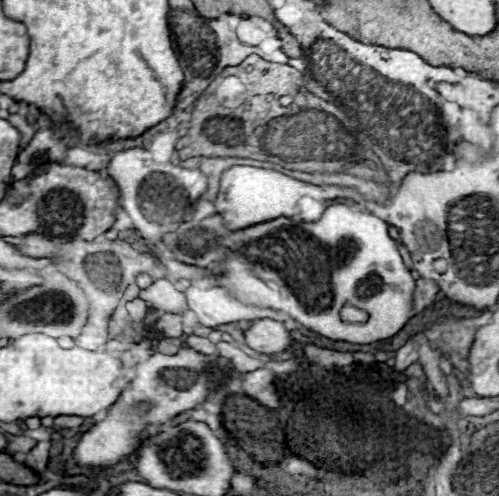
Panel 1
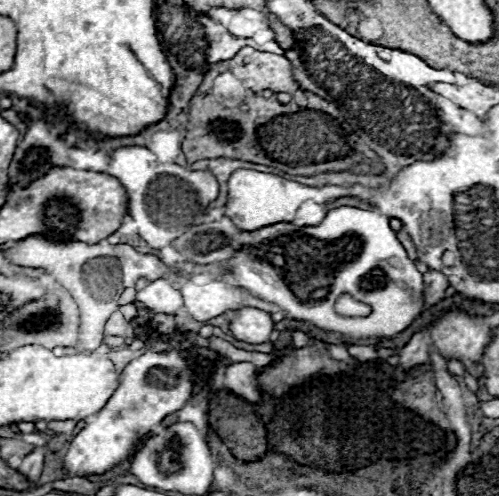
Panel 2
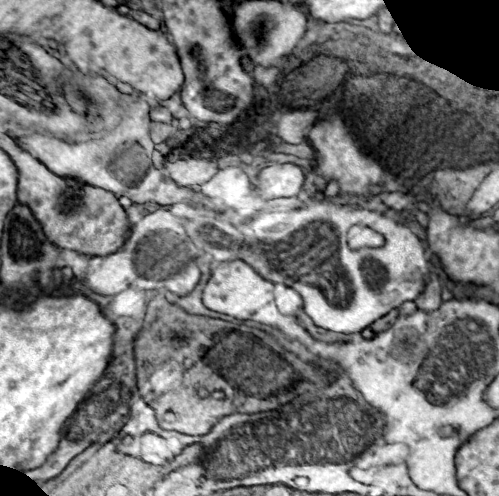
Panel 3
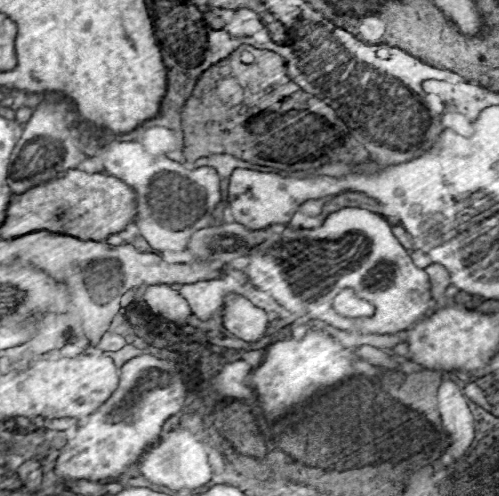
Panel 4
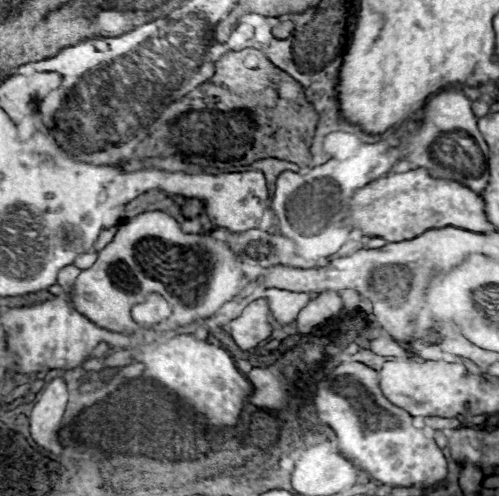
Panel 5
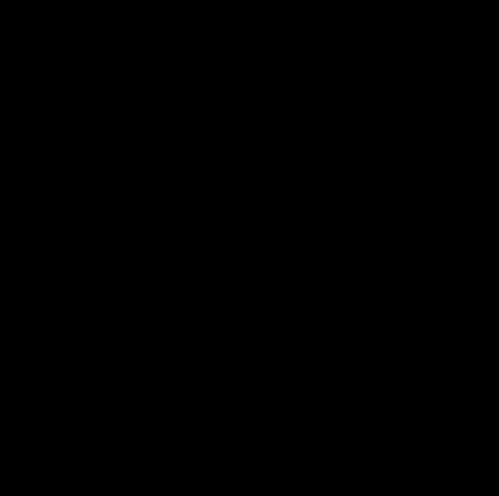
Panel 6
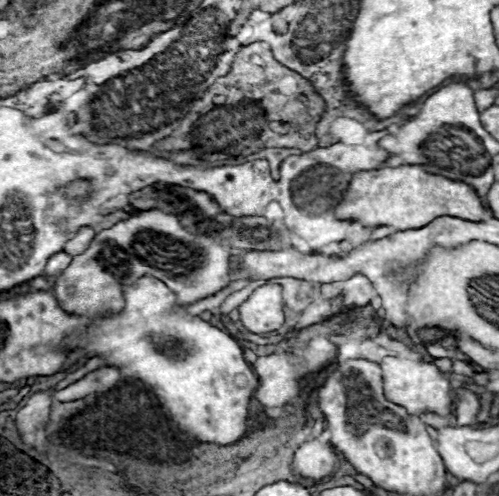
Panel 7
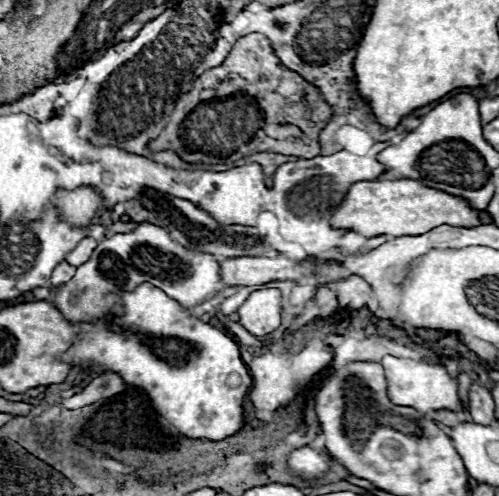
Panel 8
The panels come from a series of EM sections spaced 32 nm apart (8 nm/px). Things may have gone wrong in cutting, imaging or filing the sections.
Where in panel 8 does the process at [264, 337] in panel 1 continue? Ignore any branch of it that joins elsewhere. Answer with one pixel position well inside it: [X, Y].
[261, 314]

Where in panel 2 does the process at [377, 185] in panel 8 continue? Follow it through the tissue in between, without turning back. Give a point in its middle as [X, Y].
[72, 205]

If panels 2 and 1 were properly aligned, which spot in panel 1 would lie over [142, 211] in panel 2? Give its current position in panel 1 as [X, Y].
[136, 207]

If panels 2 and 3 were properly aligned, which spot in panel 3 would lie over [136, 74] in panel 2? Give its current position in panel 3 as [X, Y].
[75, 359]

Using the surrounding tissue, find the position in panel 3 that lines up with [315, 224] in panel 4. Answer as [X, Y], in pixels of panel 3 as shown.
[296, 294]

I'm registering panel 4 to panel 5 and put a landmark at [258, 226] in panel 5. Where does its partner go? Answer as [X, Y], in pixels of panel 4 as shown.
[236, 221]

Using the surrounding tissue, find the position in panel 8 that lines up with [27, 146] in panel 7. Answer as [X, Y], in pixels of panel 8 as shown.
[34, 155]

